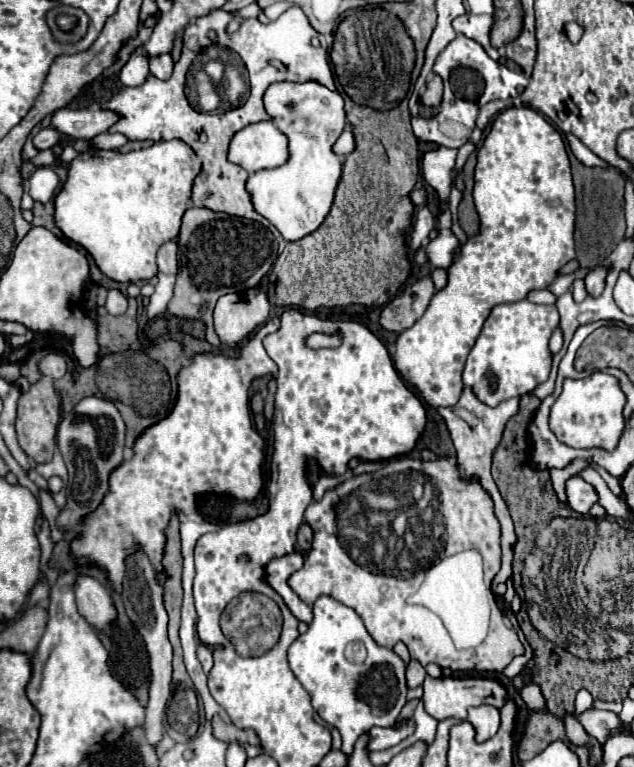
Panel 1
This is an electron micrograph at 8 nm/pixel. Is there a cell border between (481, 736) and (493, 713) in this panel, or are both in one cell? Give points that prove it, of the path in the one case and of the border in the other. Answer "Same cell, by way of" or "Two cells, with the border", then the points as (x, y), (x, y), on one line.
Same cell, by way of (485, 723)

